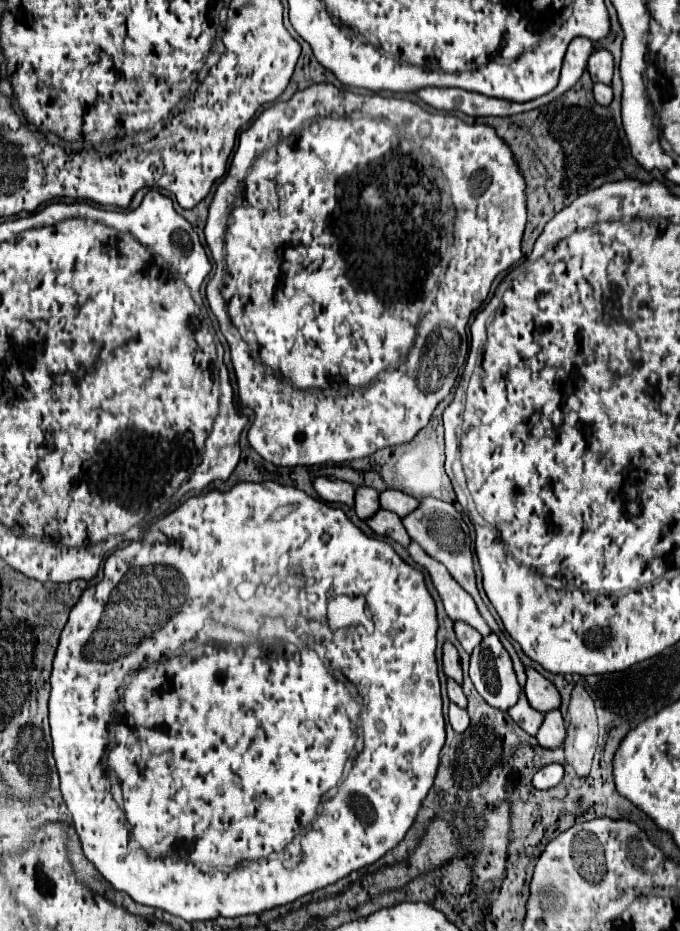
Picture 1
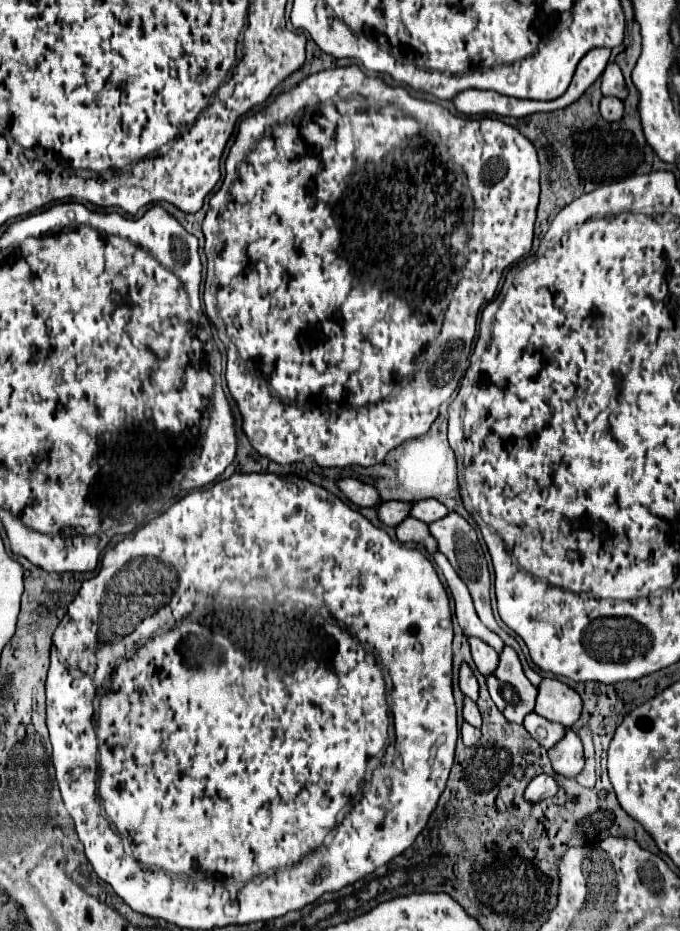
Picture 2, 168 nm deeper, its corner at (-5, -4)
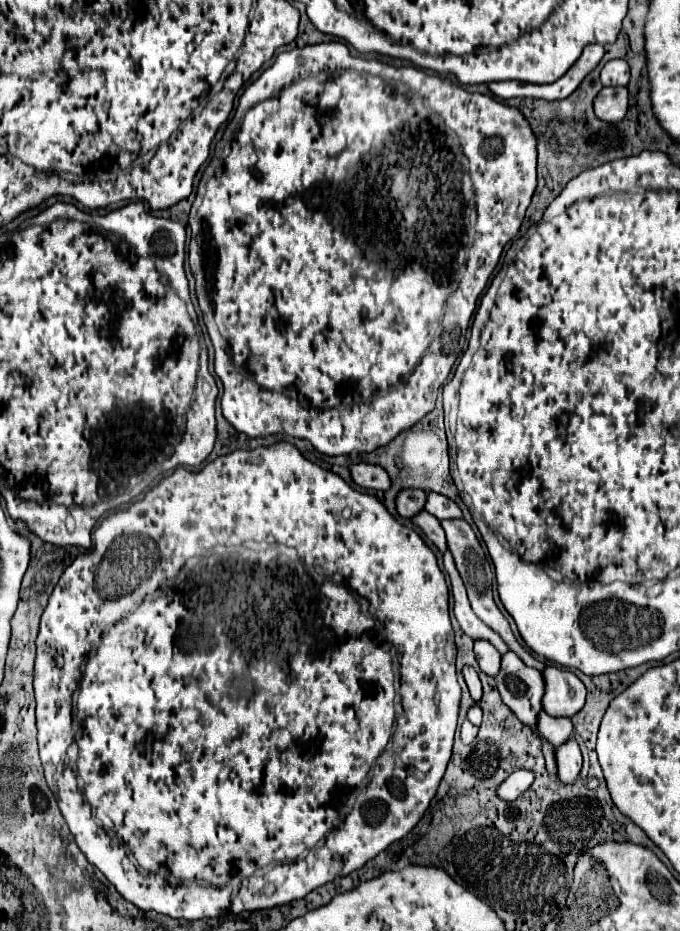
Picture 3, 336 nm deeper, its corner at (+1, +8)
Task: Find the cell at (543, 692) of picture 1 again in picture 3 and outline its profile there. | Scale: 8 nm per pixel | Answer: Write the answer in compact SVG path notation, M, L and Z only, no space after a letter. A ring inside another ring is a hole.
M547 666L543 670L545 676L545 696L543 710L555 718L571 718L585 704L585 686L583 682L569 670L561 670L555 666Z

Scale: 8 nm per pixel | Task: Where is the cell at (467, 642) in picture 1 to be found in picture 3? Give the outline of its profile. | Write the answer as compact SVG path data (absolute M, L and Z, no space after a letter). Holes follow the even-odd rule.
M475 640L475 656L479 662L479 668L487 674L487 676L497 676L499 672L499 652L495 652L495 648L491 644L487 644L487 640Z

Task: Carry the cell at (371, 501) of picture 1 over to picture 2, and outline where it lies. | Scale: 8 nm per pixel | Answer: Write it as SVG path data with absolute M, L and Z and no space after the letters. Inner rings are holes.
M381 502L377 506L377 518L385 526L397 526L401 520L405 520L409 516L409 508L411 508L411 504L407 504L407 502Z

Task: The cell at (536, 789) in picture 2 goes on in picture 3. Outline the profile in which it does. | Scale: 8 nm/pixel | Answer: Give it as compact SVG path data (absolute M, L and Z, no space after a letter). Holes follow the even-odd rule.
M517 770L515 774L511 774L509 778L503 780L503 784L497 788L497 796L499 796L501 800L513 802L513 800L517 800L531 784L533 784L533 772L529 772L529 770Z

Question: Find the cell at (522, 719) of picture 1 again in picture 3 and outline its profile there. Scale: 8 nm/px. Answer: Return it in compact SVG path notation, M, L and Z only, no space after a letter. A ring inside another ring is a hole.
M545 712L539 714L539 732L553 744L553 746L559 746L559 744L565 744L569 738L575 736L573 732L573 724L569 718L553 718Z

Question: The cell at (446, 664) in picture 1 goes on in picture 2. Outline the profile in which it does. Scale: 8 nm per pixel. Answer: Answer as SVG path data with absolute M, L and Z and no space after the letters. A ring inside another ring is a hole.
M463 662L461 668L459 668L459 688L461 688L461 692L463 692L467 698L477 700L477 696L479 696L479 686L477 686L477 680L475 680L471 668L469 668L465 662Z

